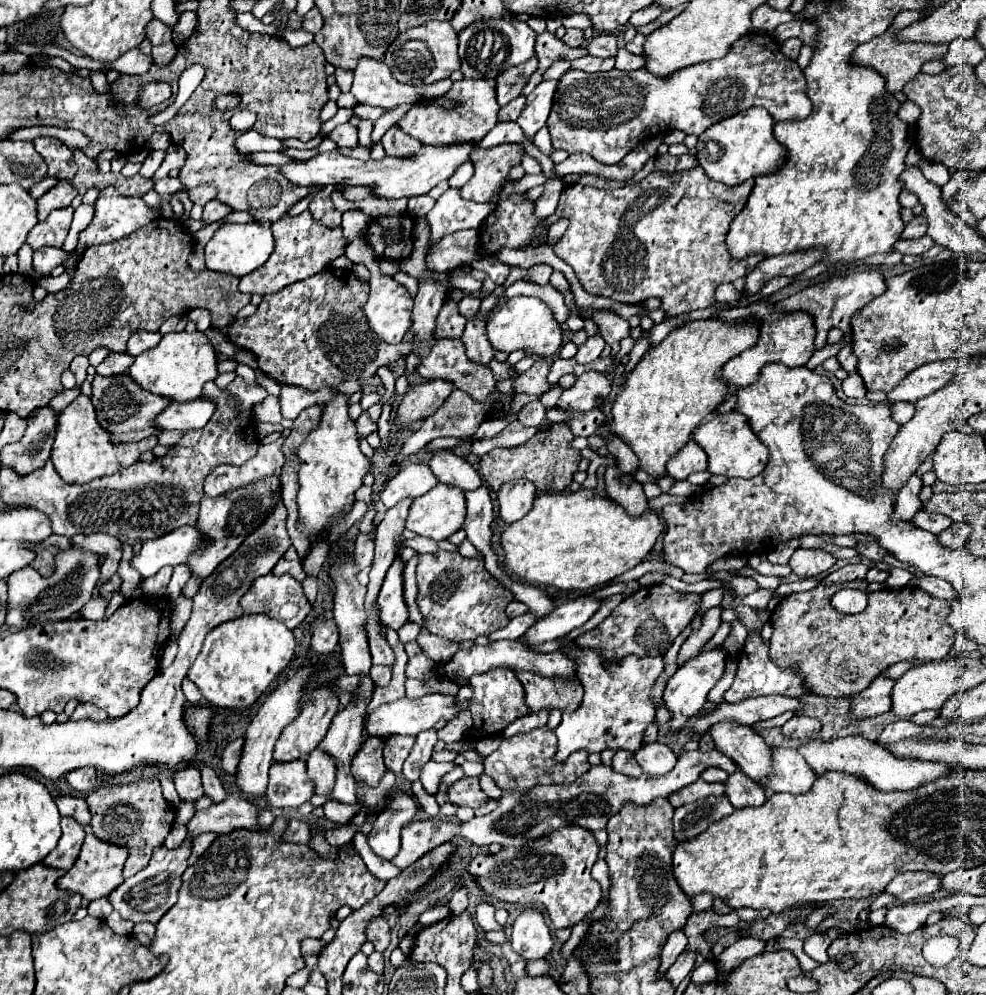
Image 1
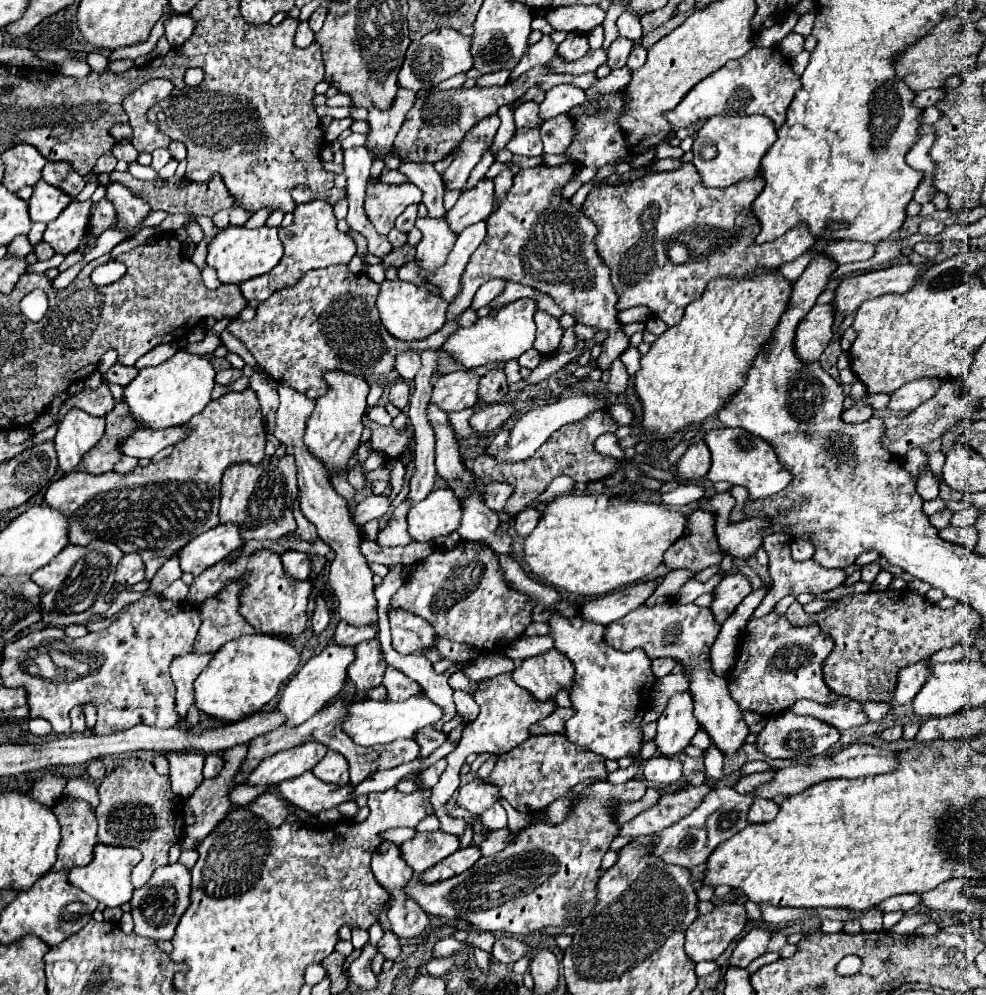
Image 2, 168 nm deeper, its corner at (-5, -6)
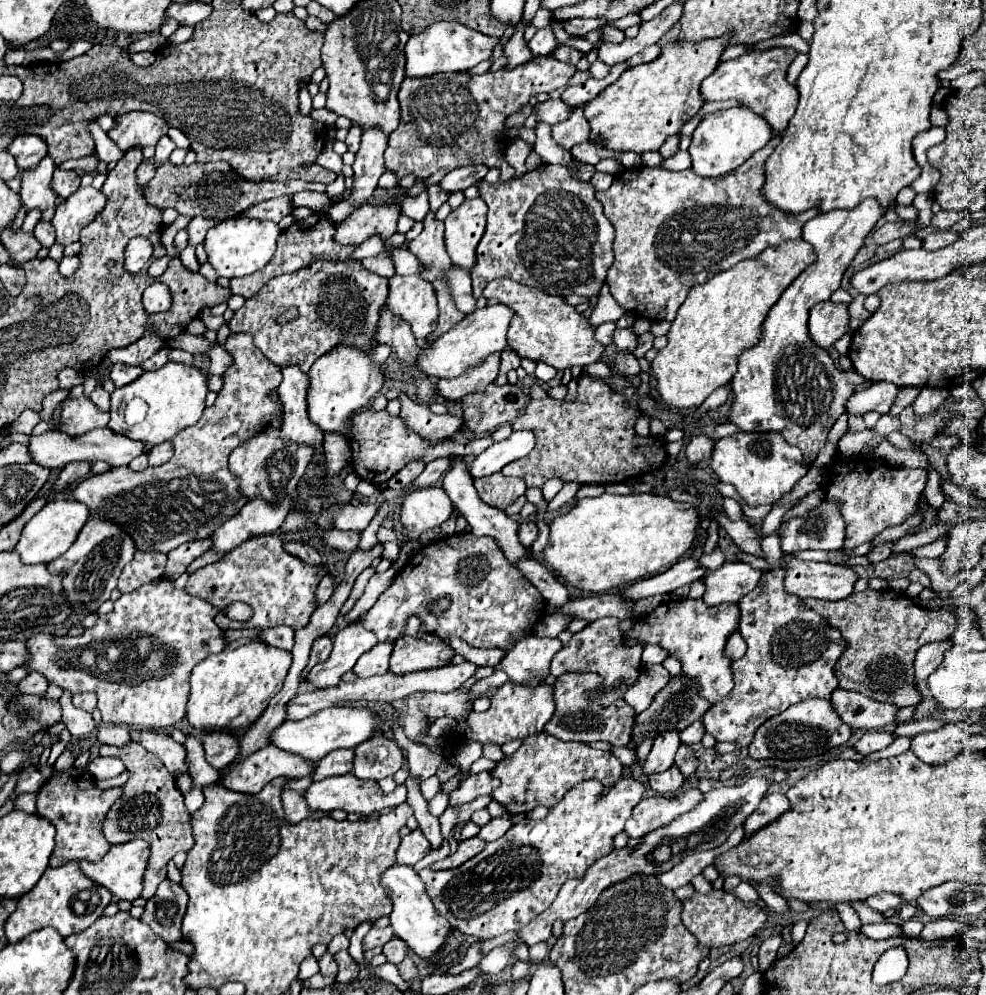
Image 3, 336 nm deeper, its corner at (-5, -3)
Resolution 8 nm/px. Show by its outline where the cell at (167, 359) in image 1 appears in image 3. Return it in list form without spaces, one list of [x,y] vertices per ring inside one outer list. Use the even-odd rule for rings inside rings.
[[[166,363],[154,373],[144,373],[130,387],[114,389],[110,399],[110,423],[108,429],[126,435],[134,441],[144,443],[144,453],[148,455],[156,445],[172,441],[174,435],[194,425],[204,411],[204,397],[208,393],[206,375],[196,367],[186,367],[182,363]]]

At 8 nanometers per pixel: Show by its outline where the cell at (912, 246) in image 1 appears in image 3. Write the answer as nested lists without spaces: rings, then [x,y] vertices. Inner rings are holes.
[[[932,231],[924,237],[924,249],[942,249],[958,239],[956,231]]]

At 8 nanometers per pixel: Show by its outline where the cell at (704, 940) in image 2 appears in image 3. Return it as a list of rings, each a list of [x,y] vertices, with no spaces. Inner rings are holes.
[[[712,889],[706,895],[694,893],[690,899],[682,901],[680,919],[690,929],[690,933],[698,939],[700,945],[722,947],[722,945],[734,945],[738,941],[744,941],[744,939],[756,935],[766,925],[768,913],[758,903],[740,901],[732,893],[726,893],[724,889]]]

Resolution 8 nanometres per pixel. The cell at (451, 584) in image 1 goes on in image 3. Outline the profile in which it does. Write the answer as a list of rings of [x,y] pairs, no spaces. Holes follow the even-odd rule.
[[[462,533],[424,545],[412,557],[412,561],[404,565],[404,569],[396,575],[392,585],[378,597],[378,601],[362,617],[362,621],[370,631],[376,633],[378,641],[394,643],[398,637],[404,635],[408,617],[416,615],[424,633],[434,633],[440,639],[456,635],[462,637],[470,647],[508,651],[516,643],[516,639],[522,639],[532,633],[532,627],[544,617],[542,607],[544,603],[540,591],[514,565],[506,563],[506,557],[502,555],[502,551],[498,551],[494,539]]]

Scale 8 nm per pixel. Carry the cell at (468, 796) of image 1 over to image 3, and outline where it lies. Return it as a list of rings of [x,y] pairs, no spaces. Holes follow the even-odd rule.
[[[482,771],[476,775],[470,773],[466,779],[462,779],[460,787],[450,793],[450,805],[458,805],[458,803],[464,805],[476,797],[490,795],[498,785],[500,781],[490,771]]]

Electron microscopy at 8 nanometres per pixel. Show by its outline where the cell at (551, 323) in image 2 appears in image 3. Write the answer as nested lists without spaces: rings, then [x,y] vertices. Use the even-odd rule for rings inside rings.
[[[510,279],[490,281],[484,289],[484,297],[496,297],[514,311],[514,317],[518,320],[513,320],[514,324],[510,324],[506,339],[508,349],[518,353],[518,357],[532,359],[536,363],[542,361],[546,365],[552,365],[556,371],[564,371],[566,367],[574,365],[586,367],[602,359],[604,345],[594,339],[594,325],[590,325],[588,317],[578,313],[562,297],[548,295]]]

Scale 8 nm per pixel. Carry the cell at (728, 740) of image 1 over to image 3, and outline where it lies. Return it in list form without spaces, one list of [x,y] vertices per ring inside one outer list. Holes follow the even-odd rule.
[[[670,599],[656,607],[644,619],[638,619],[634,629],[630,629],[624,639],[636,639],[640,643],[660,645],[668,651],[668,655],[680,659],[684,675],[690,675],[696,683],[700,683],[700,695],[710,703],[720,701],[726,697],[734,683],[732,683],[732,661],[726,657],[724,647],[728,637],[738,631],[740,623],[740,607],[736,603],[722,603],[722,605],[706,605],[702,599]]]

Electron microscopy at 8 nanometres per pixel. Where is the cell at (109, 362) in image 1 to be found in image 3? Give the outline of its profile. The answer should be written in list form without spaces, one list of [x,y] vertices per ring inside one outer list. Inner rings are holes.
[[[114,363],[112,365],[112,373],[110,379],[114,381],[116,387],[124,387],[132,381],[136,381],[142,375],[142,367],[134,367],[134,365],[124,365],[124,363]]]

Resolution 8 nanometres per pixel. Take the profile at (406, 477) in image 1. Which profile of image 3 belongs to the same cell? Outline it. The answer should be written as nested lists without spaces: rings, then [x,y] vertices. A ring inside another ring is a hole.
[[[360,503],[358,507],[344,505],[332,517],[332,527],[340,531],[364,531],[374,515],[376,515],[374,503]]]

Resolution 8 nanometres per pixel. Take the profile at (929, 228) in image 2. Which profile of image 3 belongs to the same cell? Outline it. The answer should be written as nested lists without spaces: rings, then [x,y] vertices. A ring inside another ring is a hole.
[[[938,211],[932,215],[932,227],[936,229],[950,229],[954,223],[962,221],[964,217],[970,219],[970,211]]]

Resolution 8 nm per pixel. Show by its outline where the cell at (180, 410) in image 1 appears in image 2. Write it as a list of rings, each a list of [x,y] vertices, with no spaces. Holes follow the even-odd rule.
[[[186,424],[170,426],[170,428],[162,428],[162,430],[138,428],[130,438],[126,438],[122,442],[122,452],[126,456],[134,456],[134,458],[152,458],[162,448],[182,442],[182,438],[186,438],[188,434],[192,434],[192,428]]]

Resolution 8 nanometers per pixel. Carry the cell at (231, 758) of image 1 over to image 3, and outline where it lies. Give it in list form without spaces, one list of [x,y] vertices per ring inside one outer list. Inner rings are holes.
[[[372,737],[356,747],[354,775],[358,779],[380,781],[392,777],[402,767],[402,751],[394,739]]]

